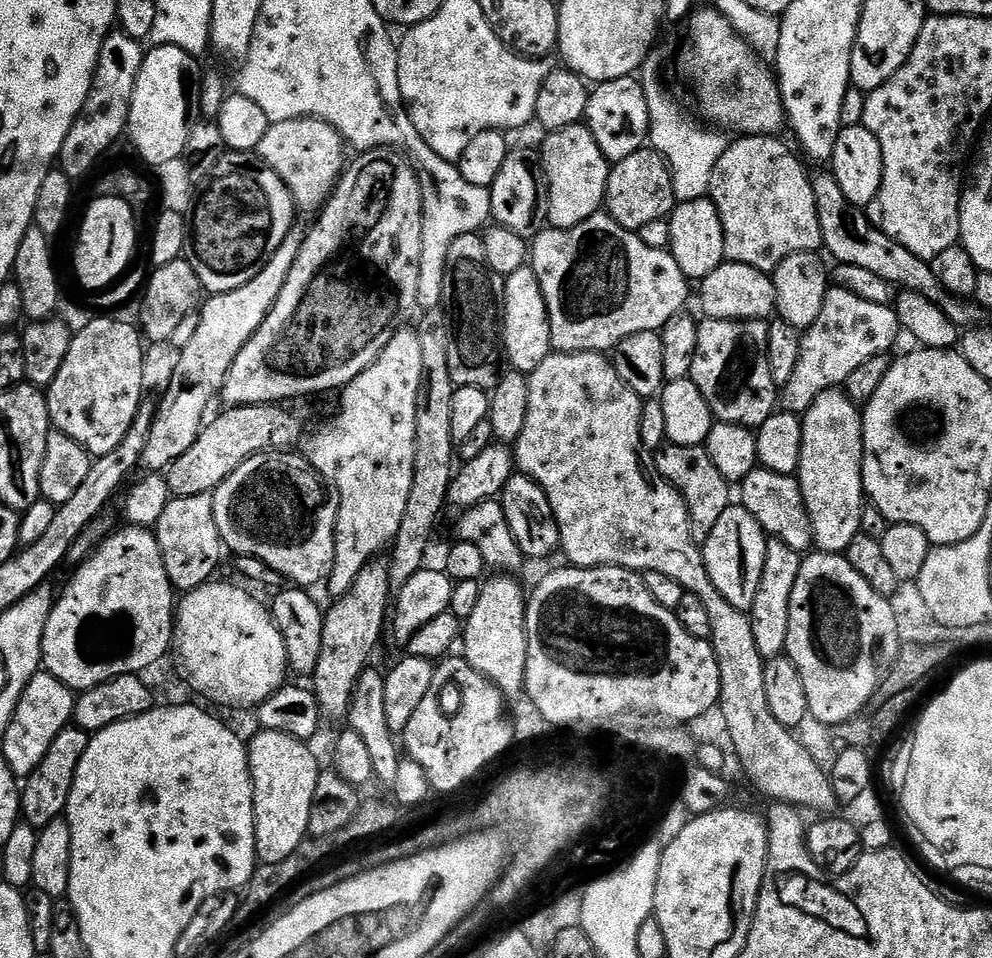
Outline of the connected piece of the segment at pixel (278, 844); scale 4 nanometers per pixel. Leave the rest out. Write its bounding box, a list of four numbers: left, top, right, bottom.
[250,730,322,865]

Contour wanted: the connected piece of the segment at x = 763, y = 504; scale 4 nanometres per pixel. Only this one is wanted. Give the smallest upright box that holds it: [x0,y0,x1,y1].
[742,466,813,554]

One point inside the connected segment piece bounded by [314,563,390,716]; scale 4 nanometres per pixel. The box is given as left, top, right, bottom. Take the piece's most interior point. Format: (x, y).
(352, 628)

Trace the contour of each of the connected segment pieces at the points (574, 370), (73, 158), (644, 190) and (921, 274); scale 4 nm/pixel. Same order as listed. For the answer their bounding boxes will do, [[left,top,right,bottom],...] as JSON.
[[514,351,836,809],[59,30,145,182],[604,146,678,233],[812,176,942,301]]

